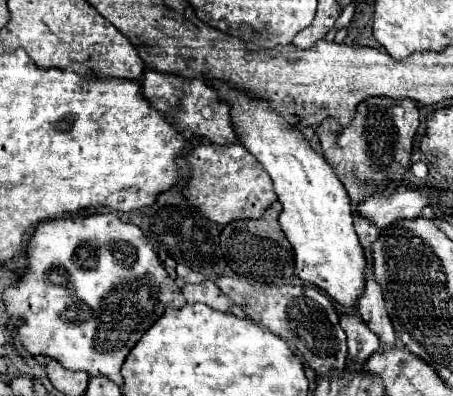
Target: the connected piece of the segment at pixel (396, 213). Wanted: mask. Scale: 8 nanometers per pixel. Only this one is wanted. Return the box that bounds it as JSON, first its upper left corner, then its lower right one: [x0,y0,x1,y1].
[357,189,431,229]

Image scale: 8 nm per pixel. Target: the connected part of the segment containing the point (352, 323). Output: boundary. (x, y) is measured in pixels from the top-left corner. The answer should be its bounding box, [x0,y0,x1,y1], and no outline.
[341,315,381,363]

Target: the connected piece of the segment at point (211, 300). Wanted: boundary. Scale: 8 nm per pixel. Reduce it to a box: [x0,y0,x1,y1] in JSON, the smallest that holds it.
[183,279,235,311]

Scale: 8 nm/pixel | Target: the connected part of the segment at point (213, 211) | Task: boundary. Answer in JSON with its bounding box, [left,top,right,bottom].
[183,143,277,225]

